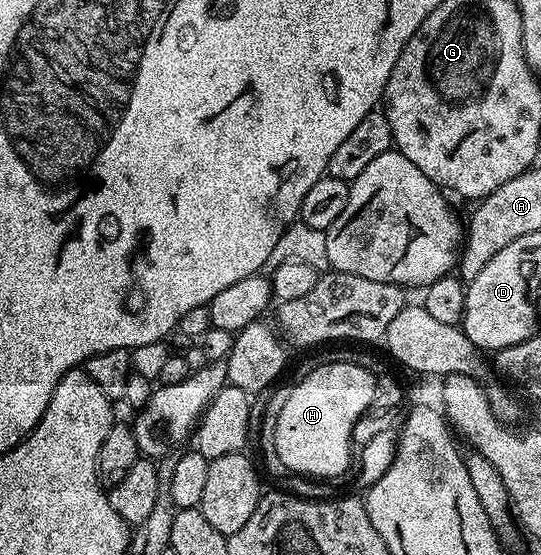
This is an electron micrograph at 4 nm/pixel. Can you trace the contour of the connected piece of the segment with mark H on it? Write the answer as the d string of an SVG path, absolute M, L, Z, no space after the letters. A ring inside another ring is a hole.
M331 361L328 365L319 365L311 369L292 389L286 390L285 407L277 415L277 455L284 470L304 473L307 477L339 477L351 465L353 450L352 433L354 425L364 417L373 406L376 374L370 373L363 365L355 361Z

